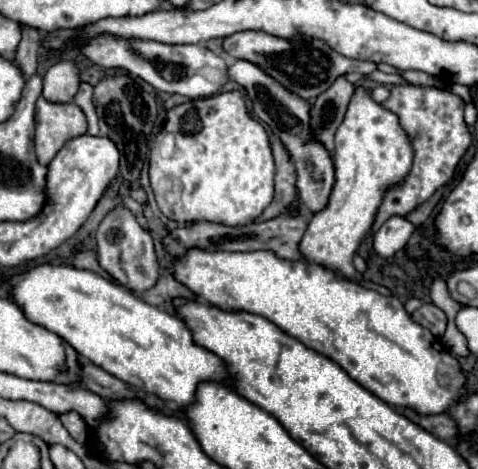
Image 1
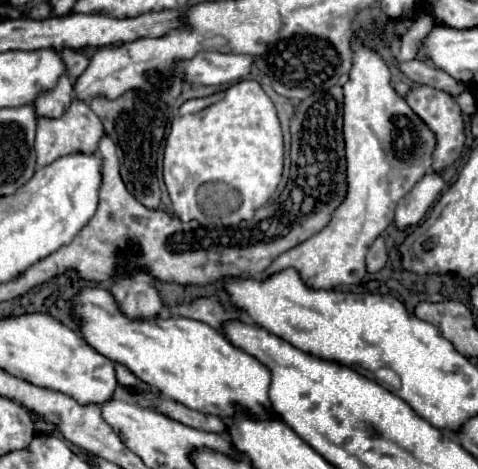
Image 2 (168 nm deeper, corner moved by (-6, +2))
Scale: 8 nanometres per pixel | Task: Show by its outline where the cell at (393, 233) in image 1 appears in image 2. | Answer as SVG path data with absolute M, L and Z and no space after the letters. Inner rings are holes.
M426 174L410 192L404 196L394 214L394 224L398 230L408 230L412 226L418 226L426 214L426 210L436 200L438 192L444 188L444 180L438 174Z

